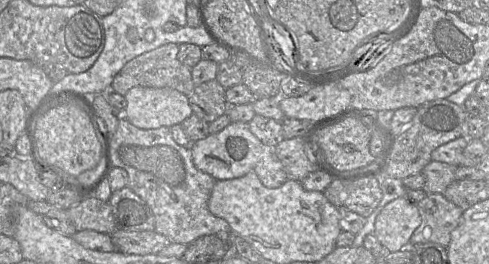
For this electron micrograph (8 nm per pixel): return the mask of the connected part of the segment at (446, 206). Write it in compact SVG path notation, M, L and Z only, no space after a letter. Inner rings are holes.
M427 194L417 207L421 223L412 234L410 244L433 242L447 248L452 231L460 223L462 209L443 194Z

